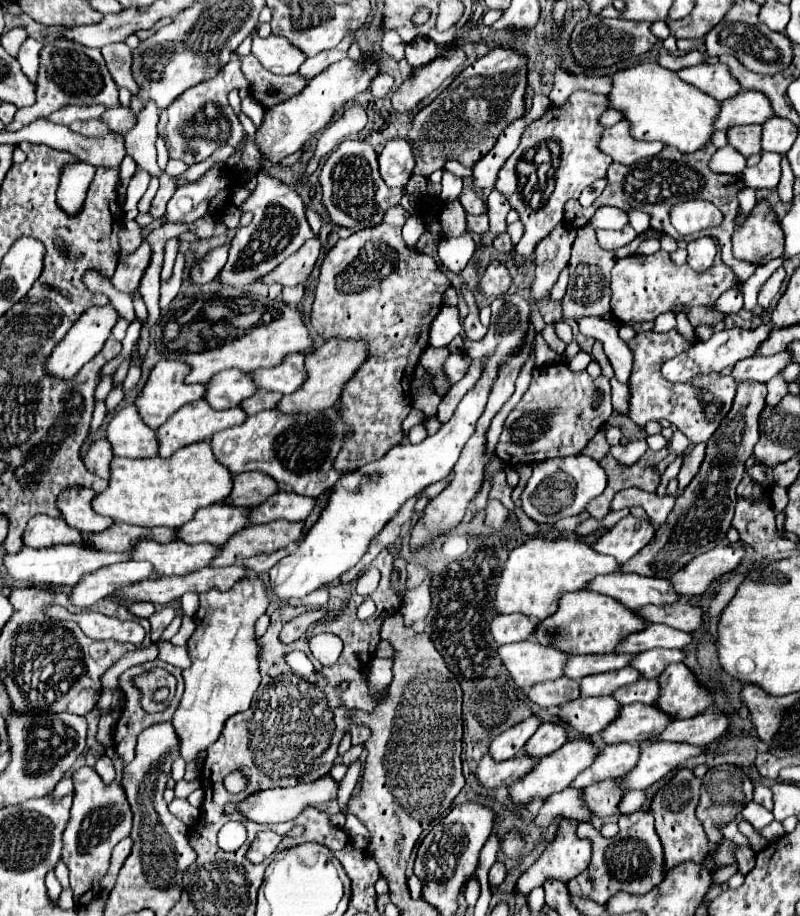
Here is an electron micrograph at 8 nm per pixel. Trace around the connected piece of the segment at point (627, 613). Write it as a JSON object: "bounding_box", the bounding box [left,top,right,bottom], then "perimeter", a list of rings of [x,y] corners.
{"bounding_box":[533,589,645,655],"perimeter":[[[583,589],[575,593],[565,593],[557,605],[557,613],[537,623],[533,639],[545,647],[557,647],[567,655],[611,653],[623,637],[627,637],[629,633],[637,633],[643,627],[645,621],[637,617],[631,609],[623,607],[619,601]]]}

